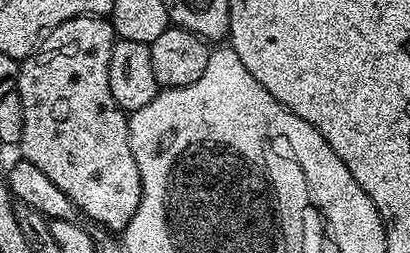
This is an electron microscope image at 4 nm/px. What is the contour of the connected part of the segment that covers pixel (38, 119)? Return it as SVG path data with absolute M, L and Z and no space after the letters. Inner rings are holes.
M77 16L68 22L60 22L60 26L56 26L56 30L52 30L47 36L42 37L42 42L35 52L21 61L16 89L20 102L24 102L24 134L20 145L21 159L32 163L41 173L46 174L72 200L83 217L86 215L88 219L95 220L94 224L99 229L105 230L113 230L112 228L124 230L128 226L128 222L132 222L132 214L136 214L142 197L140 170L136 166L136 158L132 154L132 146L130 145L130 121L127 113L123 112L122 107L116 102L116 98L112 98L112 86L108 86L108 62L112 58L112 46L115 39L114 27L110 25L106 16Z

